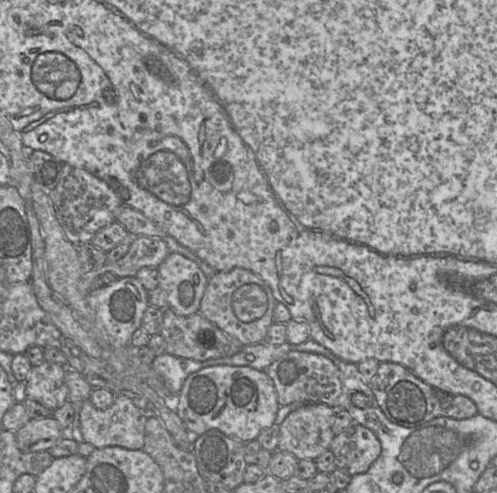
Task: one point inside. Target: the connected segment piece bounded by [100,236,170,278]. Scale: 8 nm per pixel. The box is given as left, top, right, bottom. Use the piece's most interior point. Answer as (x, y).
(144, 251)

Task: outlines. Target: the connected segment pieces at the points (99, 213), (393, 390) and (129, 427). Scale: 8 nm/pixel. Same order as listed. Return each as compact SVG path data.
M63 163L61 178L49 195L66 238L75 247L91 243L101 228L116 222L117 210L123 205L117 194L105 181L84 169L67 163Z
M379 362L377 373L369 385L378 406L387 418L404 427L414 427L438 417L461 420L478 414L476 404L467 396L453 395L439 390L394 362Z
M116 394L113 404L107 409L96 408L90 399L83 401L80 411L80 430L83 441L96 449L122 447L129 450L141 450L145 444L145 426L147 414L136 407L124 394Z

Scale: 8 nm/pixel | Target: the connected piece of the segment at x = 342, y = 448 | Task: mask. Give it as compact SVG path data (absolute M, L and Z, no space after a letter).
M353 423L335 435L330 450L334 454L336 468L354 476L370 469L380 456L382 447L372 430Z

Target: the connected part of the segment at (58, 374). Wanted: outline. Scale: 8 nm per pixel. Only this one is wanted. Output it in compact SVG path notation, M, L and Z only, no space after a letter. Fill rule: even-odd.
M44 361L32 367L25 380L27 399L56 410L68 400L68 387L65 382L67 365Z

